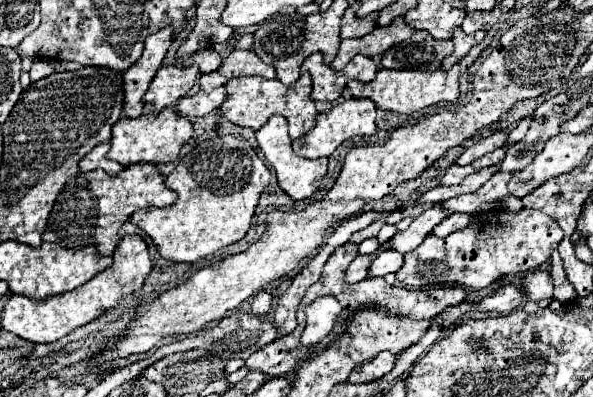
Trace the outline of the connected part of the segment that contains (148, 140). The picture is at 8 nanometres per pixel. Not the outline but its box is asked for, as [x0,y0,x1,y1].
[109,106,193,166]

